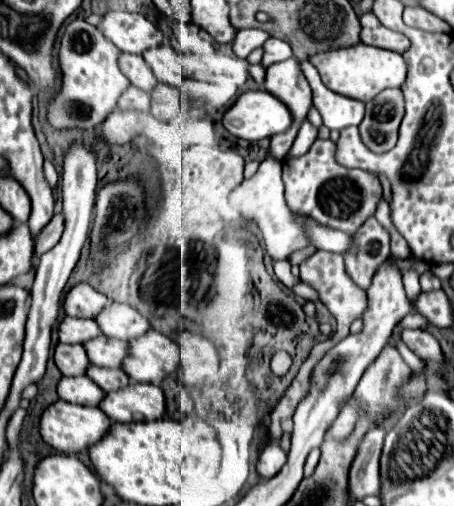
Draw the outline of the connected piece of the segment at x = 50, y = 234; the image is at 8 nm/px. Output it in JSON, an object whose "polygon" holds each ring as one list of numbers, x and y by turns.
{"polygon":[[58,213,58,215,52,217,52,221,36,237,36,249,34,249,36,251,36,257,40,257,48,249,52,249,60,241,62,231,64,231,64,215]]}

